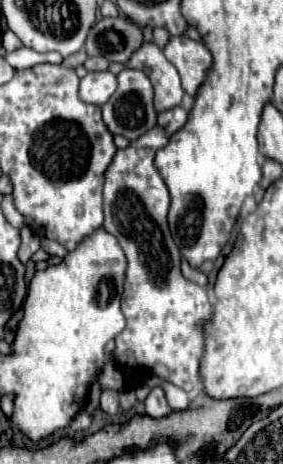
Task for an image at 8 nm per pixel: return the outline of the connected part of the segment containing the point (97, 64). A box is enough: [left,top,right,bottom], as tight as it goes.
[83,57,109,71]

